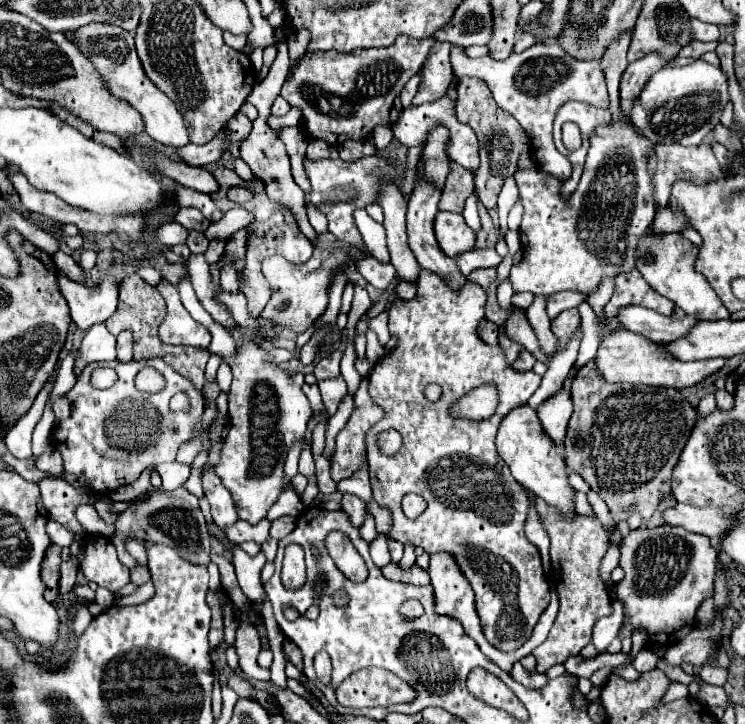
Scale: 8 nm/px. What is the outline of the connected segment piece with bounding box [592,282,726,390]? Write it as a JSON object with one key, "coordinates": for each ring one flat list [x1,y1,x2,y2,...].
{"coordinates":[[604,282,600,290,592,298,594,312,598,316,600,326,600,348,596,352,596,372,606,382,618,382,618,384,646,384,646,386,664,386,664,388,686,388,694,386,712,372,720,370,724,366,724,358,712,358,712,360,698,360,698,362,676,362,676,358,660,358,660,354,652,354,652,340,640,338,638,334,628,334,626,330,612,330,608,326,608,316,604,314,604,306,608,304,610,296,614,292,614,282]]}

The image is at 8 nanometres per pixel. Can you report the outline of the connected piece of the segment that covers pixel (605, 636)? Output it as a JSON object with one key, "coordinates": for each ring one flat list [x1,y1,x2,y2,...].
{"coordinates":[[614,600,612,604,612,614,606,618,600,618,594,626,594,634,592,634,592,644,596,646,598,652,604,652,608,648,608,644,616,638,620,626,624,620,624,612,618,600]]}

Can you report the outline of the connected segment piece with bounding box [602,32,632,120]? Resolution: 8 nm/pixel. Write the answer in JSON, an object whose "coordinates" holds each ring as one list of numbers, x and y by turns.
{"coordinates":[[632,32,624,34,624,38,618,38,612,46,608,46,604,58,602,58,602,68,606,74,606,82,608,82,608,94,610,94,610,112,614,120,620,120,620,92,618,92,618,84,620,78,628,66,628,44,630,44,630,36]]}

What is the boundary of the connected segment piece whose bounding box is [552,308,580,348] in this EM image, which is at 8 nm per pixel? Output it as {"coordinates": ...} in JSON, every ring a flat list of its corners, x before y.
{"coordinates":[[570,308,558,314,558,318,552,320,552,332,556,332,560,336,560,348,566,346,566,342,570,340,572,332,576,330,580,322,580,314,577,308]]}

